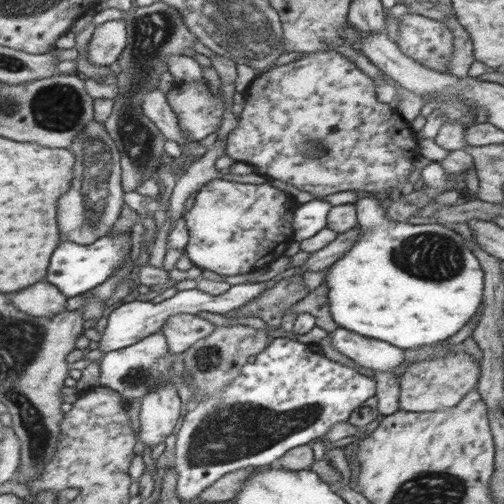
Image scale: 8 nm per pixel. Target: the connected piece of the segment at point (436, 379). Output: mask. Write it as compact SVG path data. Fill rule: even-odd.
M463 349L456 354L448 354L442 358L430 358L412 364L407 373L399 379L400 410L406 412L434 412L438 409L447 409L457 405L470 391L477 388L480 380L480 366L472 355Z

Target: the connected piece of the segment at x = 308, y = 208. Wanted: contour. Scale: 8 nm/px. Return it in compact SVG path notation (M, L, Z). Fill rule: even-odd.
M322 199L297 204L293 217L293 241L306 240L326 228L328 213L332 207Z

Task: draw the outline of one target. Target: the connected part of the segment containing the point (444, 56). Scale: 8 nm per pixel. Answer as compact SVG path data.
M412 12L398 19L397 45L400 50L430 70L446 72L452 56L454 33L446 29L444 21Z

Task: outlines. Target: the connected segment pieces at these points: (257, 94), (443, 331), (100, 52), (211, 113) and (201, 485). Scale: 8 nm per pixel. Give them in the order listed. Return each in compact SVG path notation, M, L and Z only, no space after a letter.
M335 50L306 53L298 60L271 68L260 75L255 75L251 77L251 84L246 89L246 106L244 106L244 111L239 116L238 127L228 134L226 154L235 162L246 163L250 166L254 165L256 169L260 170L261 175L268 175L272 179L290 183L292 186L304 190L304 192L313 194L315 198L334 194L335 192L344 192L344 190L380 192L393 187L402 189L407 182L406 178L408 179L409 174L415 170L414 161L421 156L417 145L416 126L405 122L392 105L378 102L376 87L376 83L370 76L360 70L350 58L342 56Z
M373 197L357 199L357 226L362 229L358 241L348 249L340 259L333 262L322 277L328 286L328 302L330 314L339 327L358 333L359 335L381 340L401 349L418 349L422 345L432 345L438 341L454 336L472 318L482 300L484 293L484 271L477 256L467 247L467 242L449 226L438 224L405 224L392 222L386 217L382 201Z
M125 20L104 22L95 28L88 43L89 62L101 66L110 66L119 59L127 42L127 26Z
M206 79L200 83L175 81L166 96L181 132L190 139L205 139L221 126L224 104L210 92Z
M288 337L275 338L257 354L254 362L243 367L241 375L236 376L224 390L218 390L212 398L206 398L190 407L180 430L175 434L176 495L187 503L229 472L270 465L278 462L292 448L323 440L332 425L347 421L352 411L364 400L374 396L376 390L375 380L362 376L350 366L314 353L308 348L308 344Z

